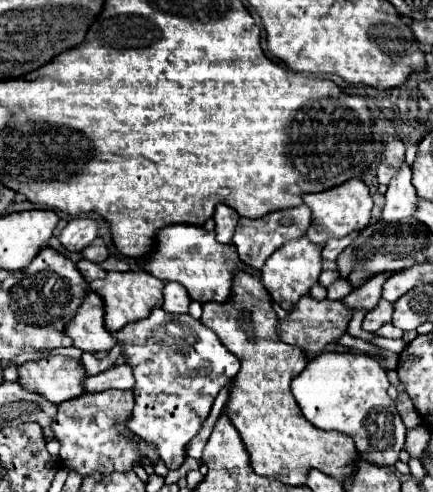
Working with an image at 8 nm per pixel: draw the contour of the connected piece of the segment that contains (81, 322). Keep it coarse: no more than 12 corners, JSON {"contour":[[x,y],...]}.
{"contour":[[97,293],[85,297],[67,335],[85,351],[109,351],[117,341],[105,329]]}

